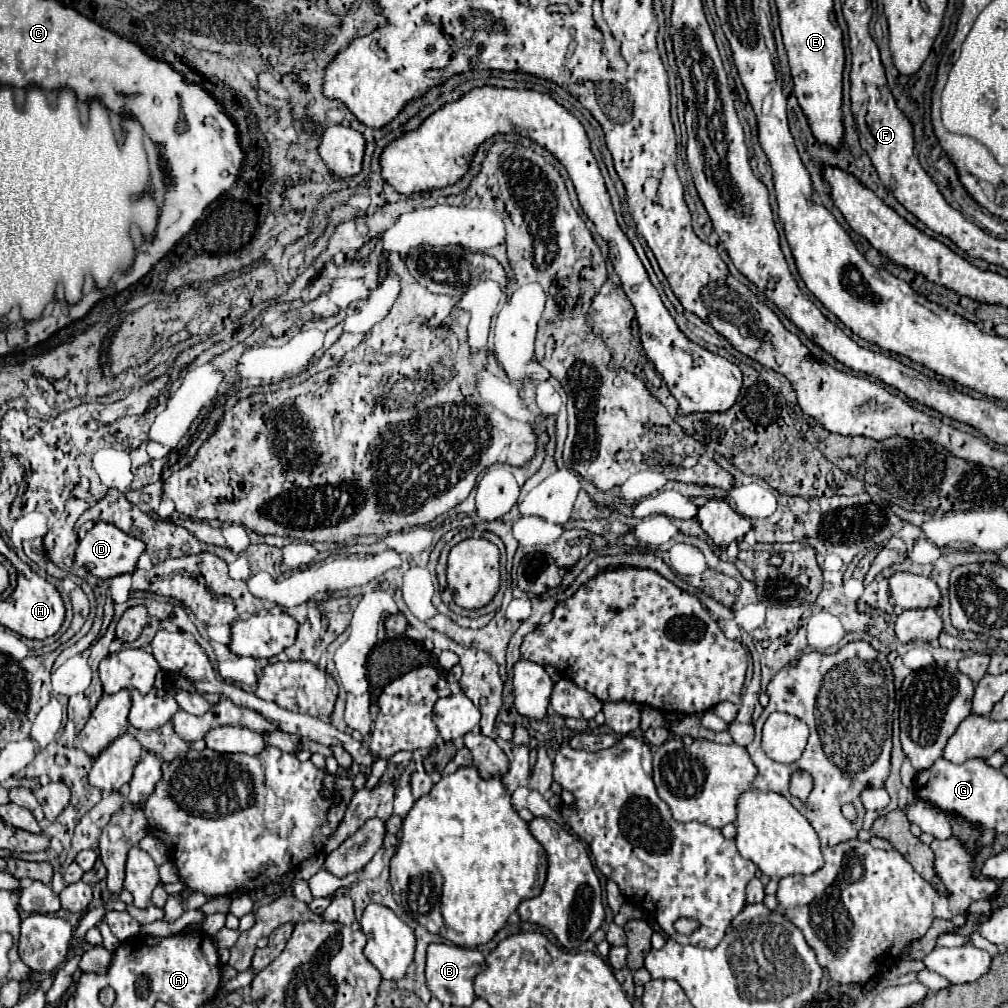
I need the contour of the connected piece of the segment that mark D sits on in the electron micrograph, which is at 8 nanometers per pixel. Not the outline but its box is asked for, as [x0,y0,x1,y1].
[76,521,144,579]

